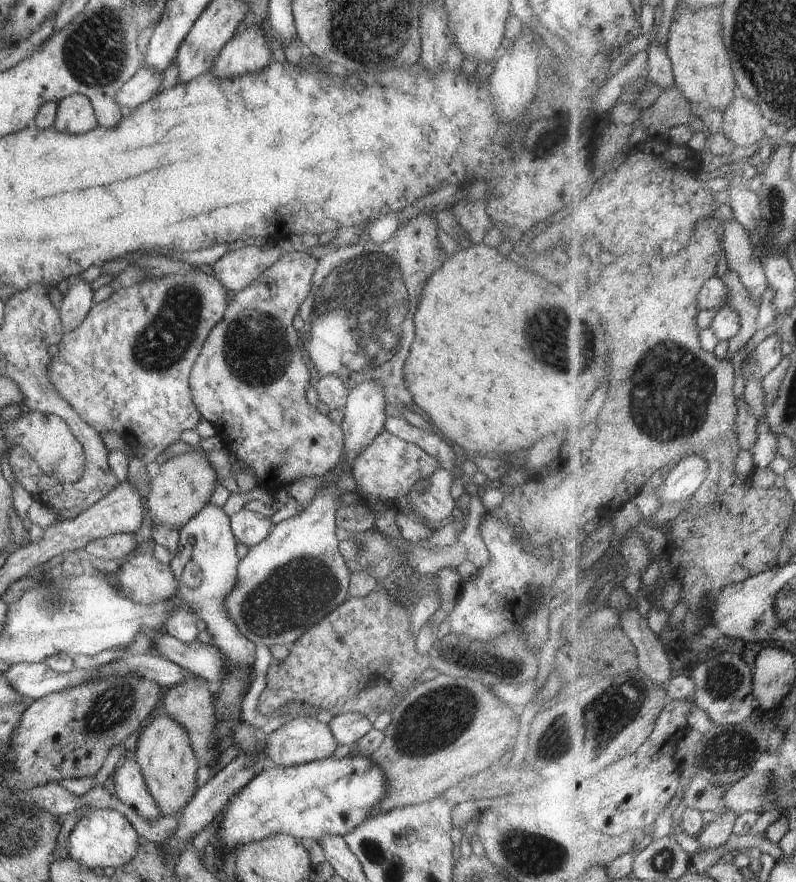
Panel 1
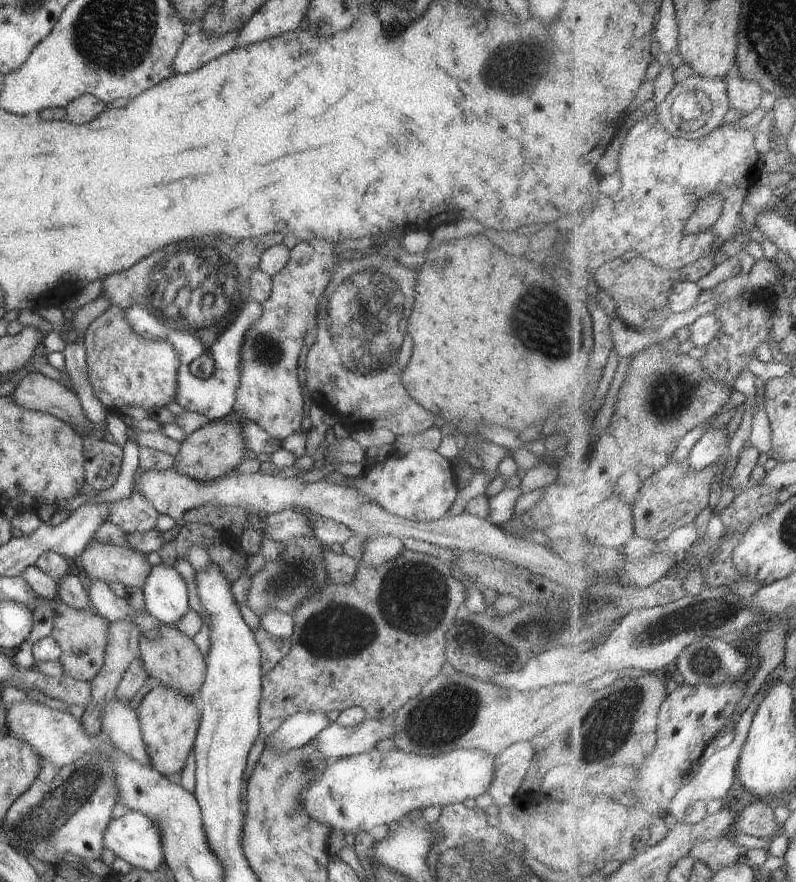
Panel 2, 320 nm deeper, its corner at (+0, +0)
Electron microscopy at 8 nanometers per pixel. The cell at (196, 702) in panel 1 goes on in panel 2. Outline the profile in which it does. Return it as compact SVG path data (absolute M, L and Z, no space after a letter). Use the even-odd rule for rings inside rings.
M159 623L156 629L156 639L138 634L138 654L147 676L183 696L193 698L193 693L202 685L205 676L206 662L202 652L192 637L179 632L173 625Z

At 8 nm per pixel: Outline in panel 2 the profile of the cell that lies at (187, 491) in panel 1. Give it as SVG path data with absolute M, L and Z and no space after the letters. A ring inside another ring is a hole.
M231 412L221 419L212 419L203 426L191 431L181 442L180 449L173 456L172 467L197 482L207 482L237 468L245 456L242 428L239 413Z

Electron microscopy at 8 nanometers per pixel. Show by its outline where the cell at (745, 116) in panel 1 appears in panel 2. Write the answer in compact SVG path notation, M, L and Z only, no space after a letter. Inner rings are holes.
M737 71L729 74L725 79L733 108L741 110L744 114L759 108L764 90L758 82L745 80Z

